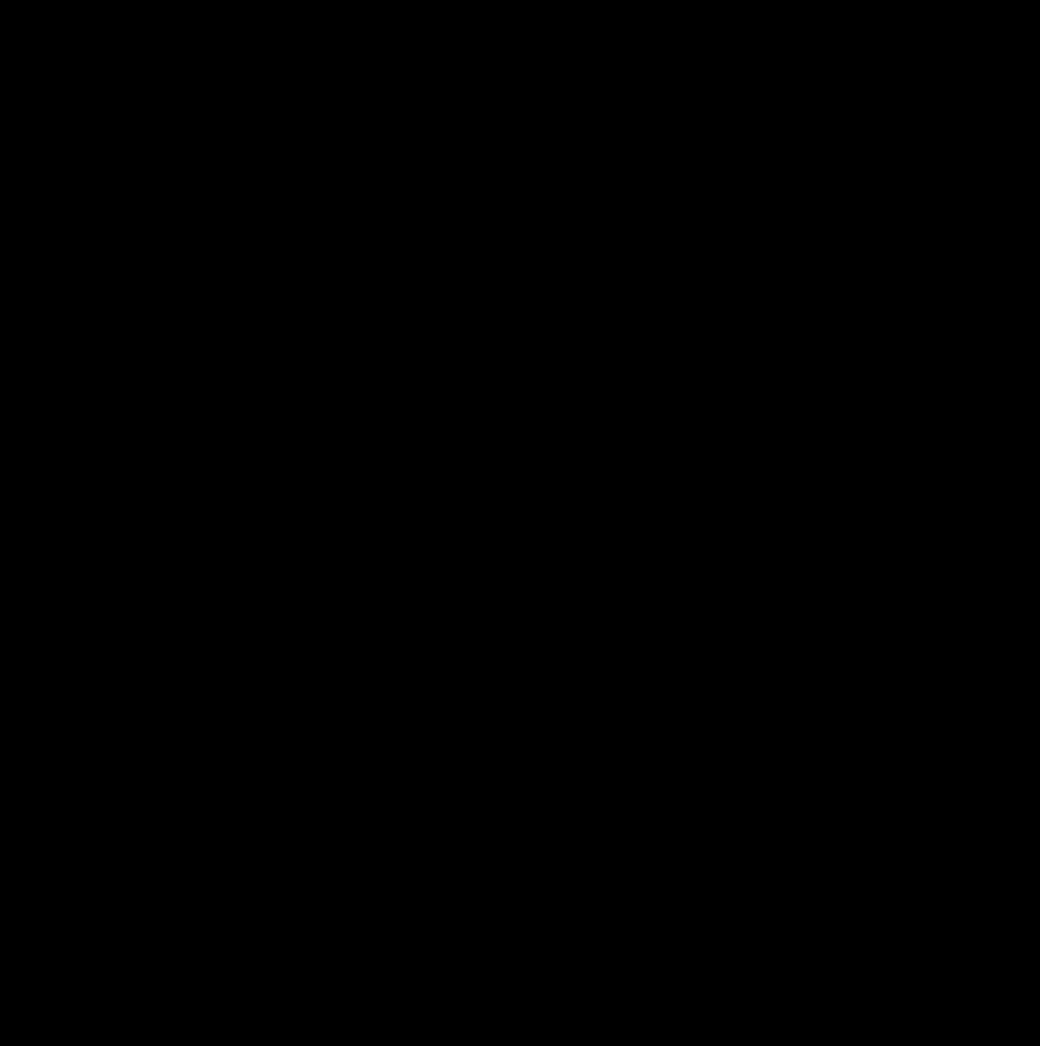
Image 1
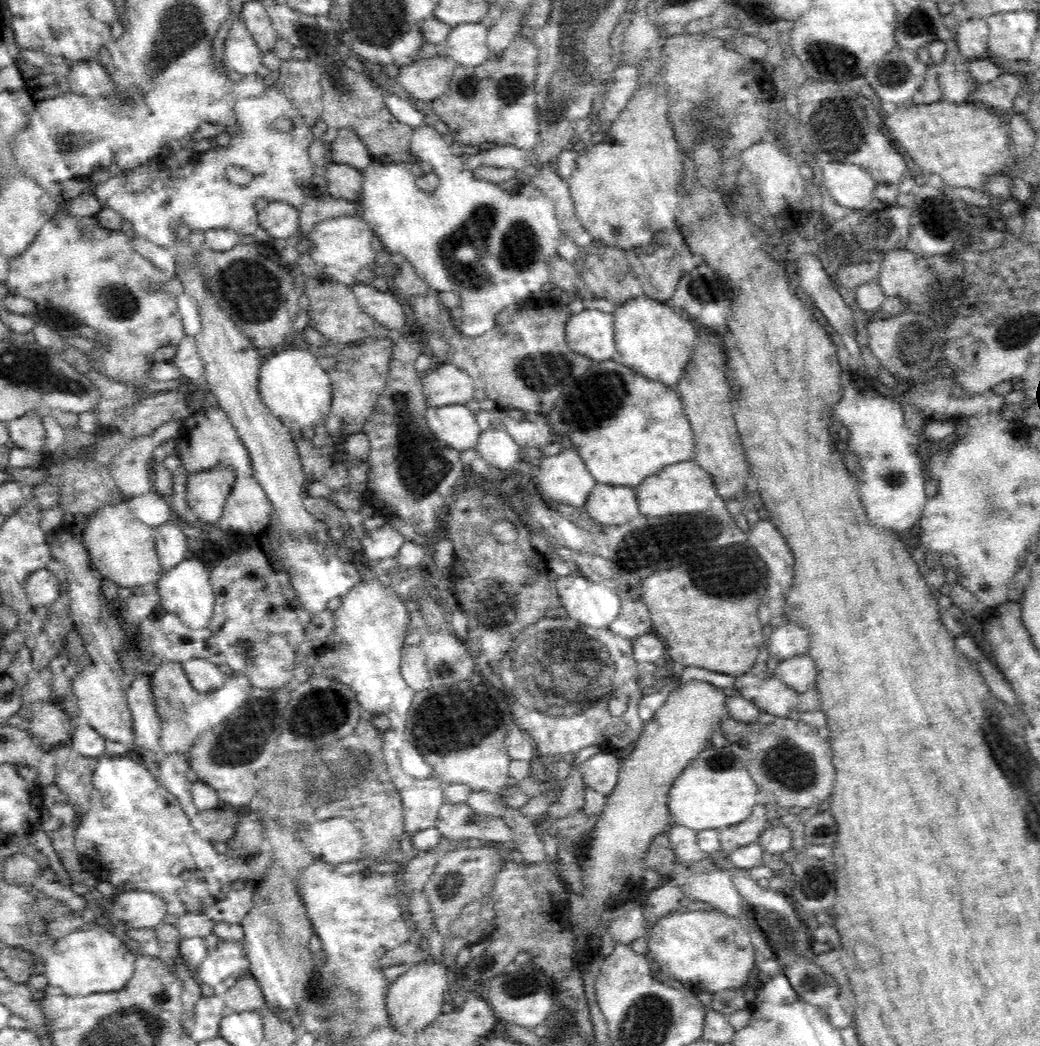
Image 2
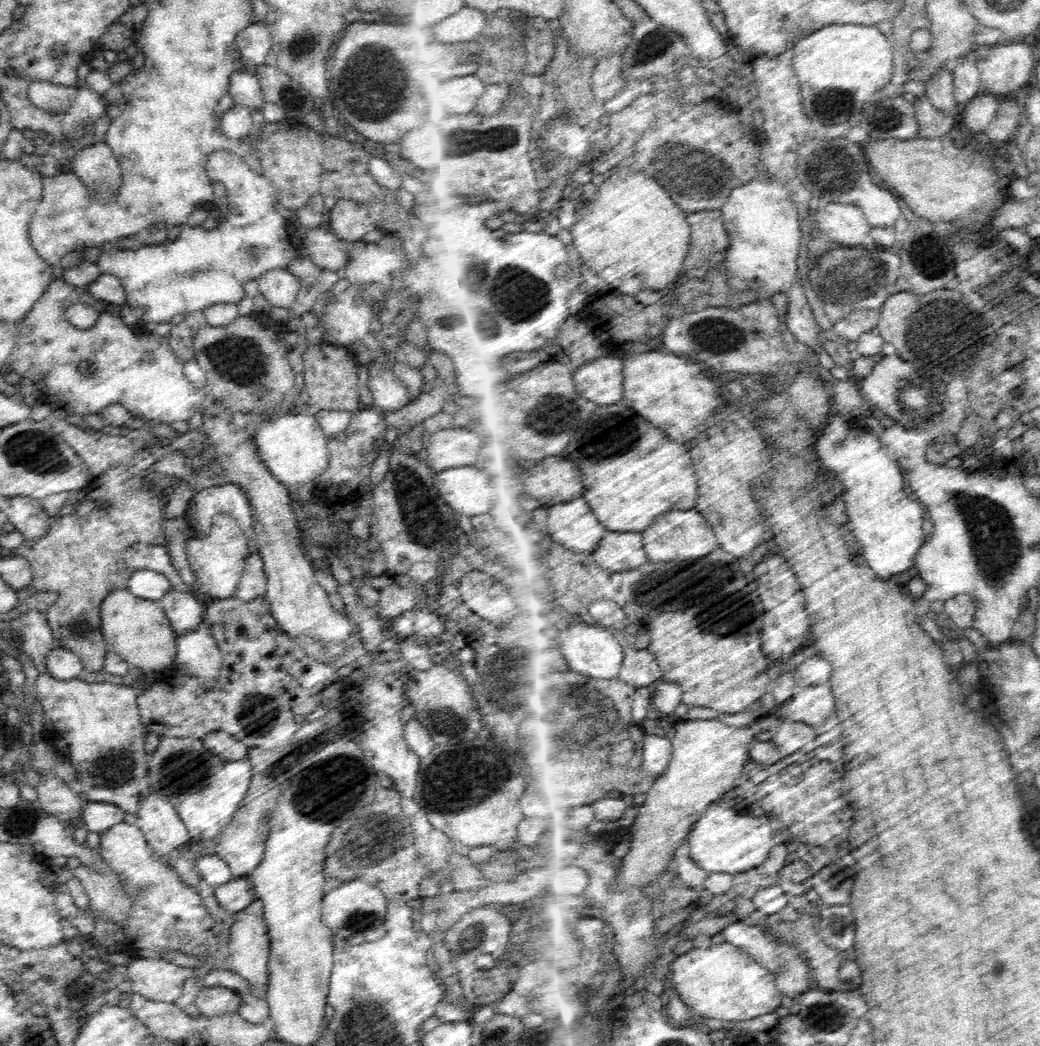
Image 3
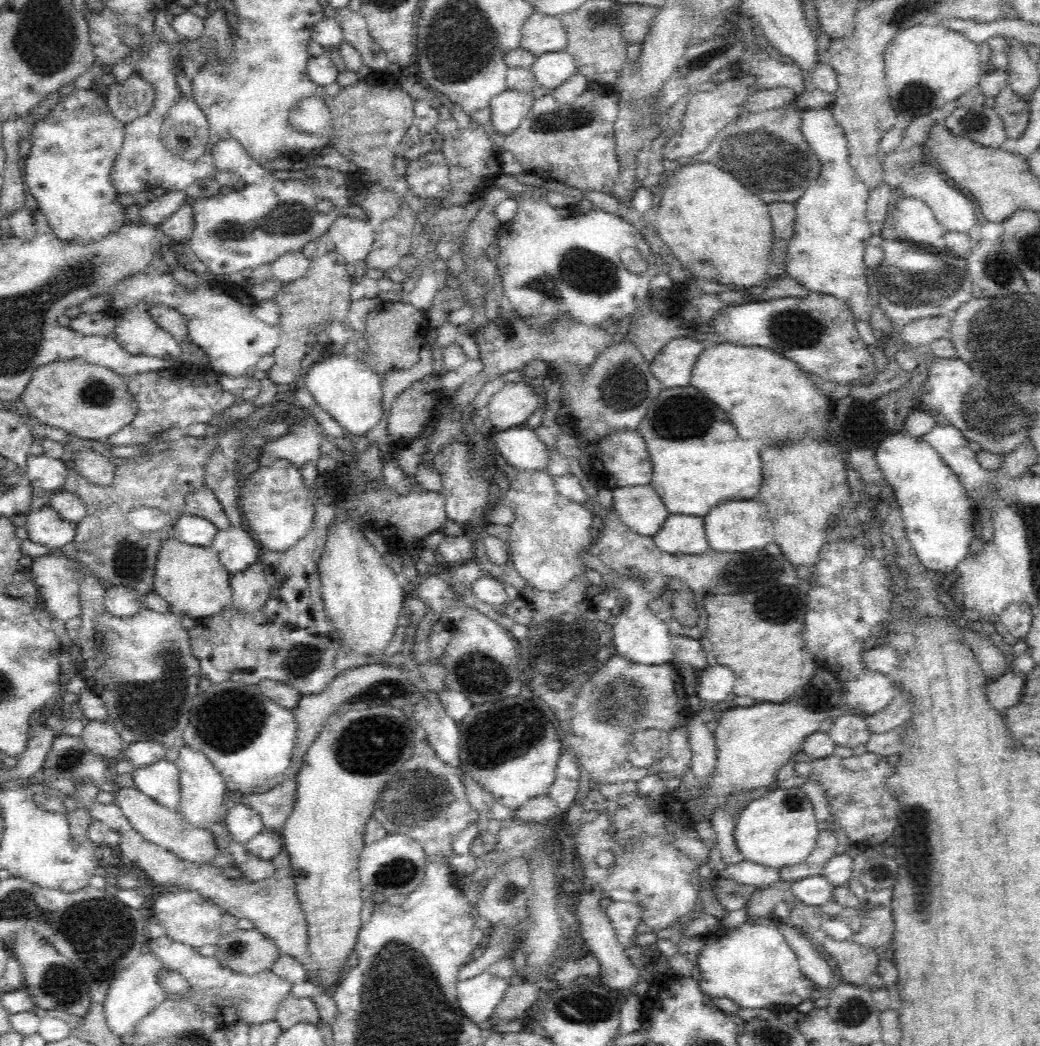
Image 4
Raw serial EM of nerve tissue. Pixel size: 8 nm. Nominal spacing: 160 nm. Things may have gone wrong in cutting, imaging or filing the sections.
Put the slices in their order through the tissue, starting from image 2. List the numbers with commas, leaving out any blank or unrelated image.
2, 3, 4

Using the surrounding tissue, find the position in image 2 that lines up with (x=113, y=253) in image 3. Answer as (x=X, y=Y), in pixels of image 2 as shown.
(x=118, y=178)

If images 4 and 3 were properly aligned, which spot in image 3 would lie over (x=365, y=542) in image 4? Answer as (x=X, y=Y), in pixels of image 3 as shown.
(x=313, y=589)

